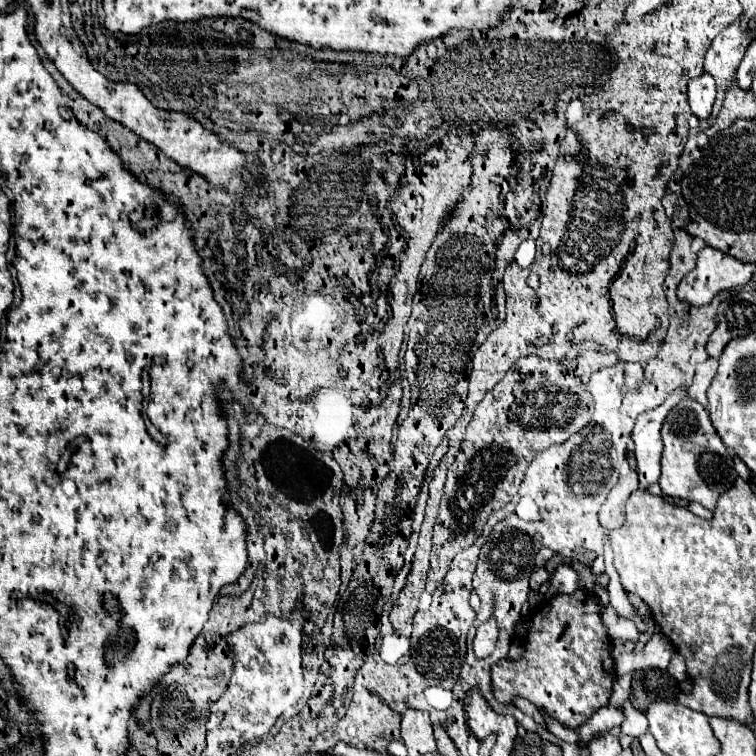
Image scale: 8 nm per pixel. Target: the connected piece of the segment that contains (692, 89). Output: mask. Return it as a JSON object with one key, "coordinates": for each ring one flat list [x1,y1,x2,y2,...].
{"coordinates":[[703,74,701,78,693,78,689,82,689,106,691,112,705,120,711,116,711,108,715,102,715,80,711,74]]}

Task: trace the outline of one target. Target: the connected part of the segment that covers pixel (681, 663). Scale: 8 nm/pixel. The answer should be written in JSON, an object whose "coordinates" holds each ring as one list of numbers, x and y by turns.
{"coordinates":[[673,652,673,658,671,658,671,664,669,664,667,672,669,672,669,674,675,678,675,680,679,680,679,682,683,682,683,680,687,678,685,658,683,658,679,652]]}

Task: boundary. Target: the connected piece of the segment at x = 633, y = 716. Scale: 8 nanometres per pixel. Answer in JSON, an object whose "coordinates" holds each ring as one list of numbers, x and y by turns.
{"coordinates":[[628,700,623,706,625,720,621,726,623,734,638,738,648,732,648,721,646,716,639,710,635,709]]}

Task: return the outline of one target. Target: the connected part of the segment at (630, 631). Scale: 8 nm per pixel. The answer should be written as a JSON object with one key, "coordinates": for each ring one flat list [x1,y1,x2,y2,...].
{"coordinates":[[613,608,605,610,603,620,607,624,607,630,609,630,611,638,627,638,631,642,639,642,639,630,637,630,637,626,631,620,619,616]]}

